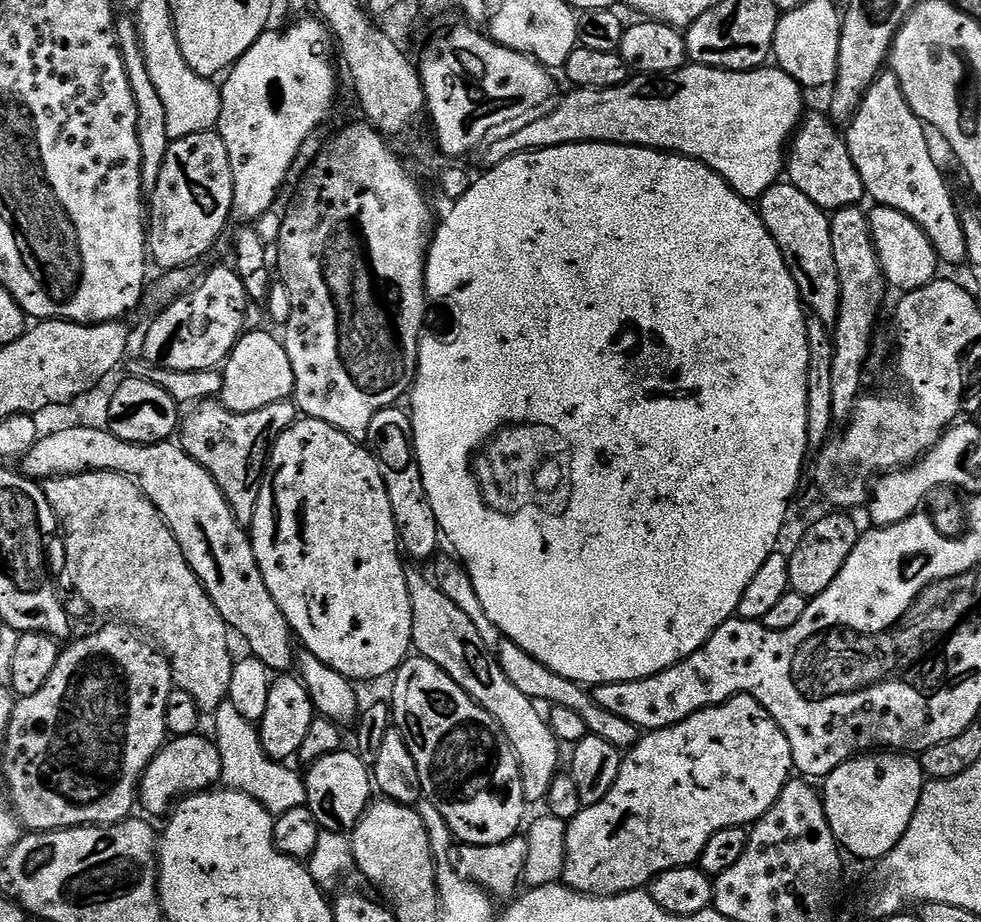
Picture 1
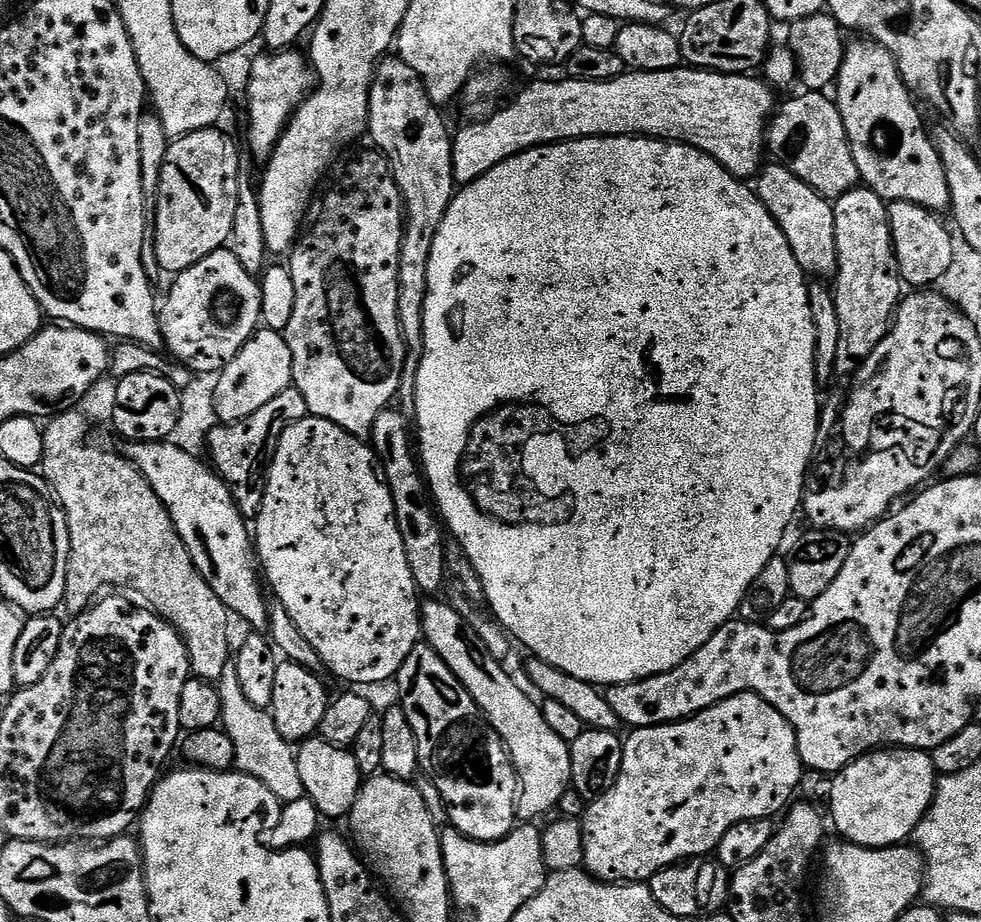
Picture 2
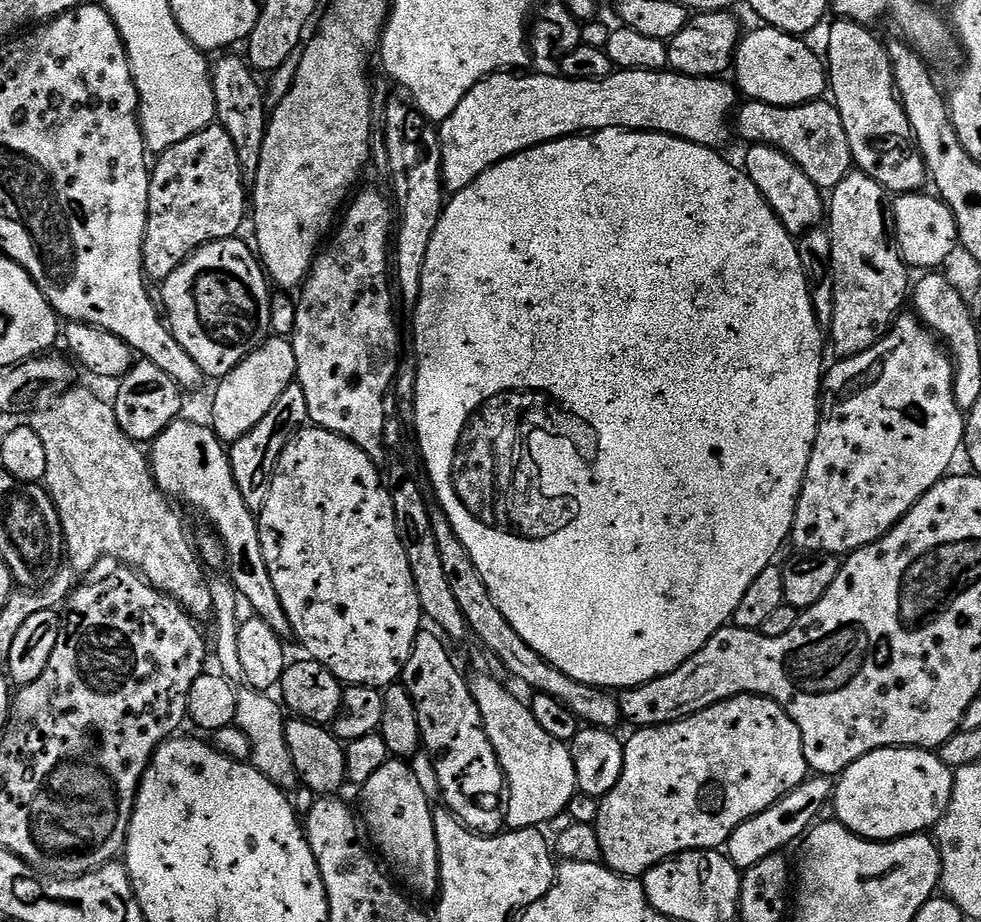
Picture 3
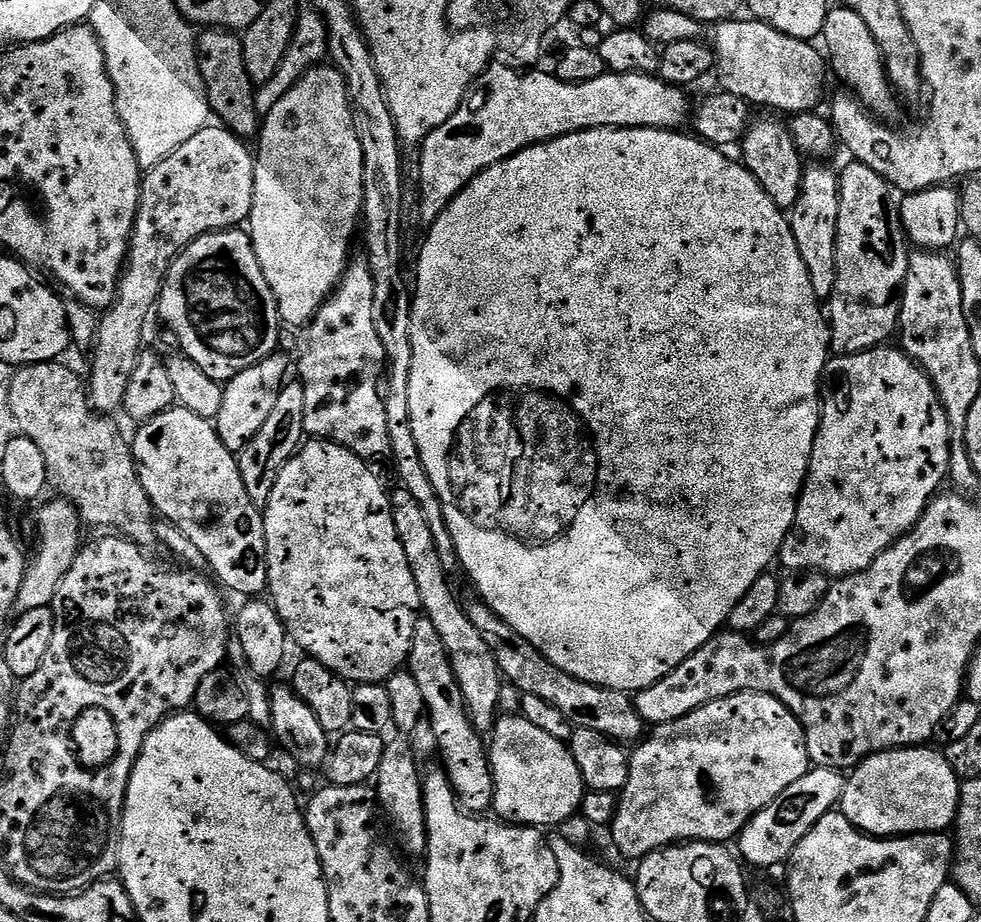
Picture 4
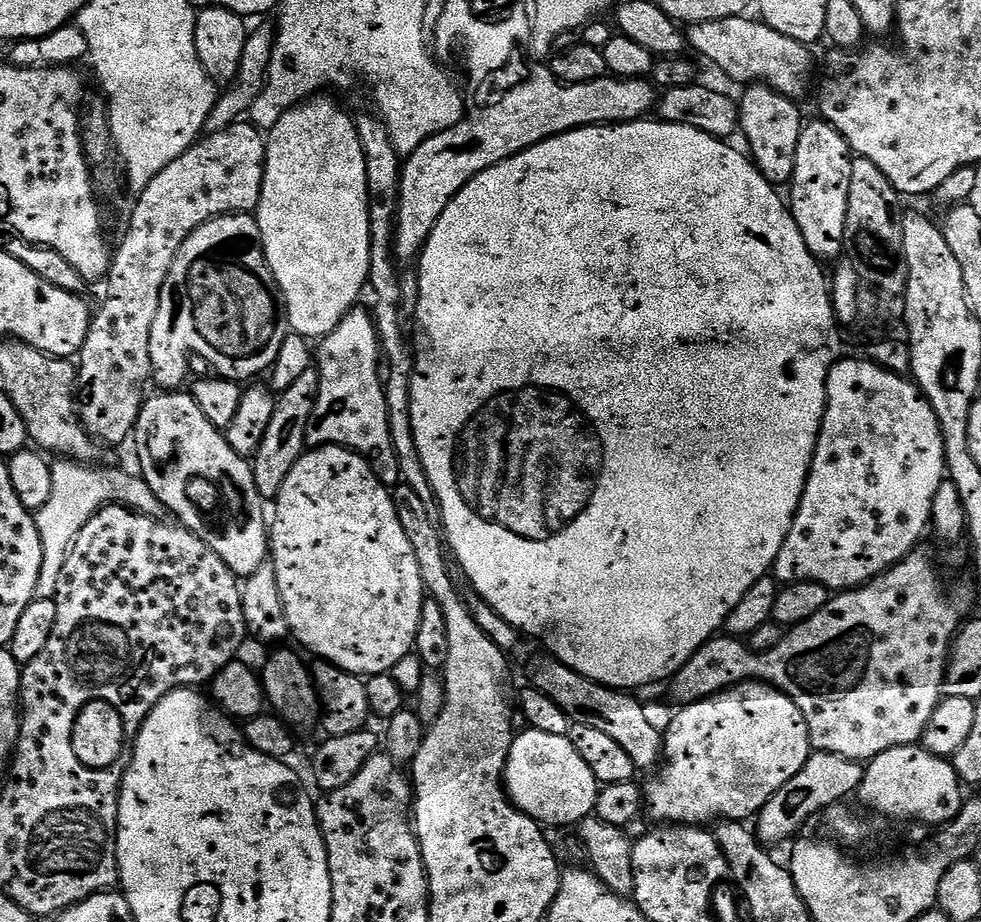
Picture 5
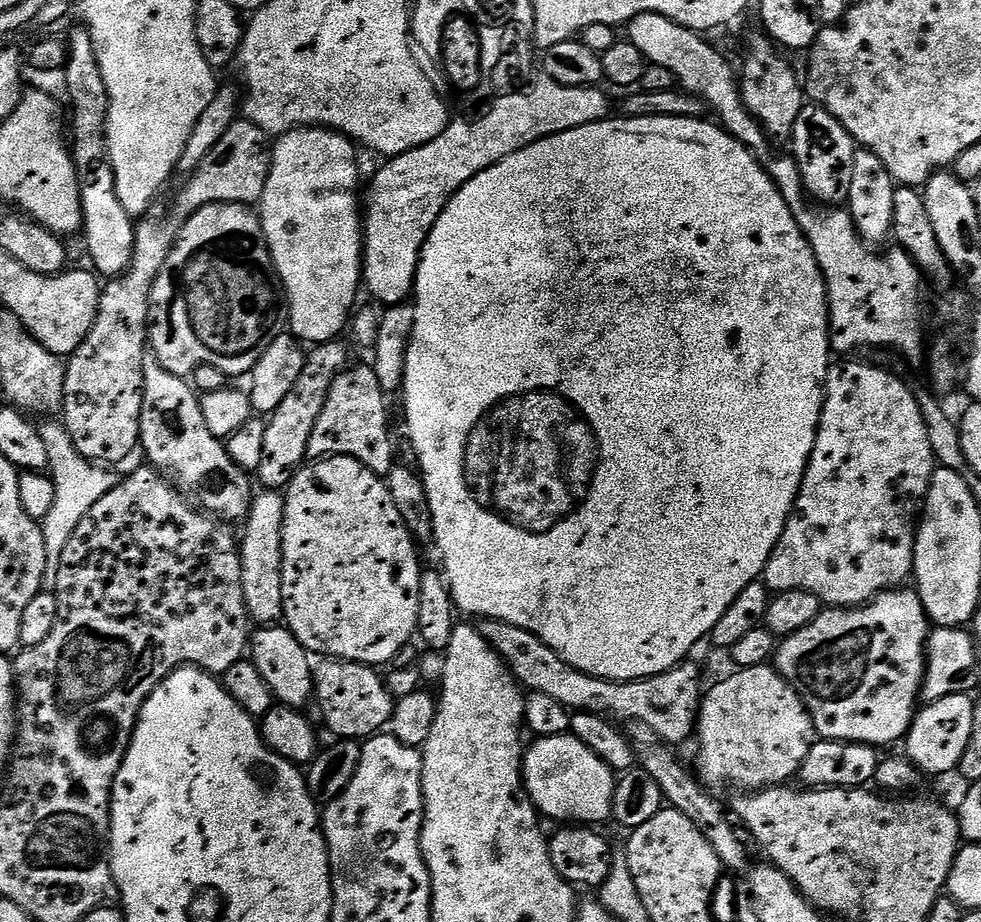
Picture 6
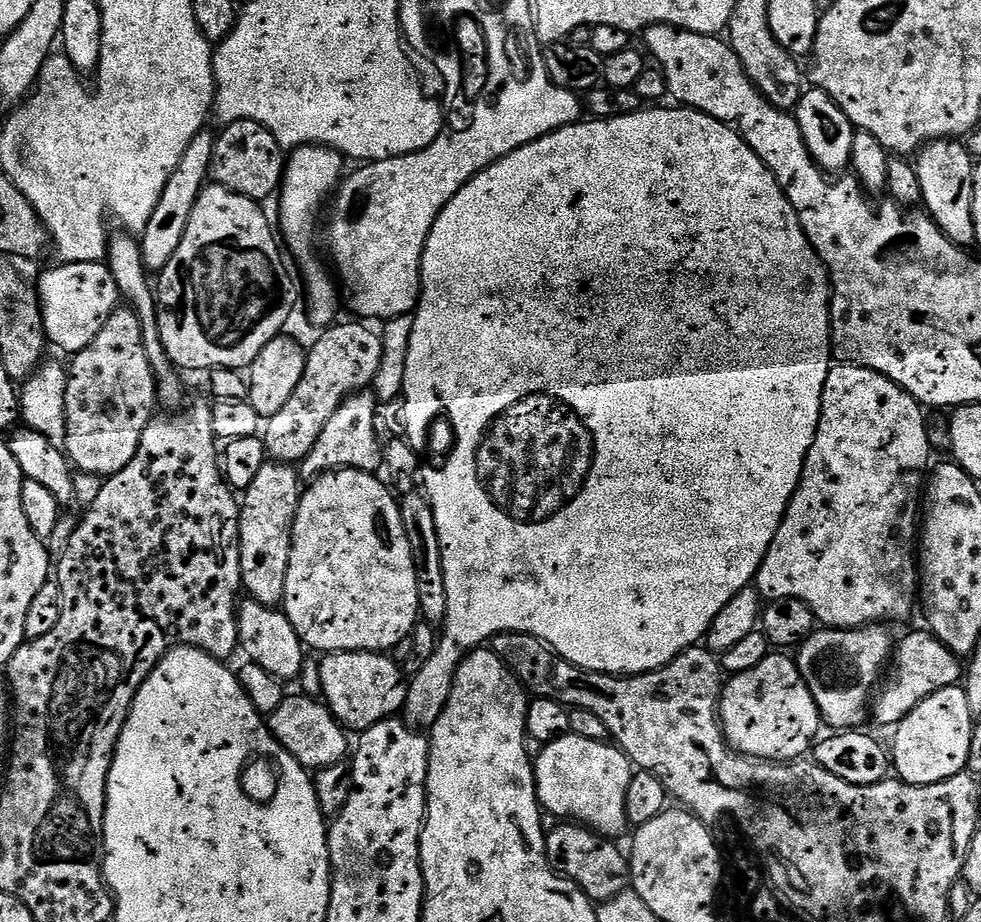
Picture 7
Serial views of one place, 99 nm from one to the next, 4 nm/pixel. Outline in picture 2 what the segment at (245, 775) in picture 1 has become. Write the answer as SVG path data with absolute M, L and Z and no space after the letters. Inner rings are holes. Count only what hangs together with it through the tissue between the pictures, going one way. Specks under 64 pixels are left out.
M230 662L218 681L220 689L220 724L225 734L234 742L235 771L245 772L250 778L258 778L270 794L279 798L281 805L298 802L304 795L302 774L298 774L296 748L286 738L278 734L278 726L274 726L271 711L259 708L246 702L246 694L238 683L238 670L235 663Z

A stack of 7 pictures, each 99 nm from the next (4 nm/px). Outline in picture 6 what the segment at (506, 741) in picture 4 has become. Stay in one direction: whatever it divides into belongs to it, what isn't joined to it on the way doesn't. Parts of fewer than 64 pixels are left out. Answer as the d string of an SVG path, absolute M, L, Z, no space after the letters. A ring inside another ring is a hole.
M565 734L562 736L541 736L531 741L533 744L527 745L526 751L522 756L522 767L524 769L524 786L528 797L531 798L532 804L541 817L549 816L552 820L564 820L560 822L579 822L584 826L600 826L603 820L606 822L612 820L612 799L614 798L614 790L616 789L617 777L614 775L612 768L606 766L606 762L602 762L602 758L598 758L598 754L594 754L594 750L590 750L584 745L577 736Z

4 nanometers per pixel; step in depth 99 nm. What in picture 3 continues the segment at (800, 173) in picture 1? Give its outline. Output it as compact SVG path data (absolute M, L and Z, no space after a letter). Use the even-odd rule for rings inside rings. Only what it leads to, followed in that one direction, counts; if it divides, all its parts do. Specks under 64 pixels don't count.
M756 100L744 103L741 103L734 112L735 135L737 132L742 139L748 140L749 145L768 144L771 148L782 150L782 154L786 154L786 158L794 161L802 170L802 174L806 174L806 178L810 178L810 182L814 182L817 188L834 189L838 186L838 182L842 182L842 178L846 178L848 173L853 171L854 161L850 150L850 138L846 138L846 126L842 126L842 118L831 101L817 100L788 108L780 108Z

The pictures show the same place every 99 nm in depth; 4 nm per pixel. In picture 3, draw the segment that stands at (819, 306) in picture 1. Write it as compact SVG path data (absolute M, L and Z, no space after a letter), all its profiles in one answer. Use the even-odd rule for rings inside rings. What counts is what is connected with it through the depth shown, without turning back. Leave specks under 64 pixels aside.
M753 144L747 149L749 152L744 156L743 171L758 186L762 198L766 198L768 205L774 210L774 214L786 226L786 230L793 238L799 238L815 229L816 224L825 219L826 200L821 189L816 187L806 174L782 150L771 148L768 144Z

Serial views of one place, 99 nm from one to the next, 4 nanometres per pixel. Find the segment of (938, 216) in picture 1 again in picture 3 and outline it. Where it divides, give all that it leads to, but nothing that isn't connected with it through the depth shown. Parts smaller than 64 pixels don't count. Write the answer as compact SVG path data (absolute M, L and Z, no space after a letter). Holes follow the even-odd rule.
M836 18L833 21L832 29L828 32L827 83L830 85L831 99L842 118L842 126L846 126L846 138L850 138L850 150L855 167L874 178L874 182L878 182L890 194L920 192L923 184L929 179L928 170L915 147L900 148L907 140L909 143L913 139L914 133L904 108L900 105L900 97L896 94L892 63L885 41L880 41L872 33L871 27L859 24L856 20Z

